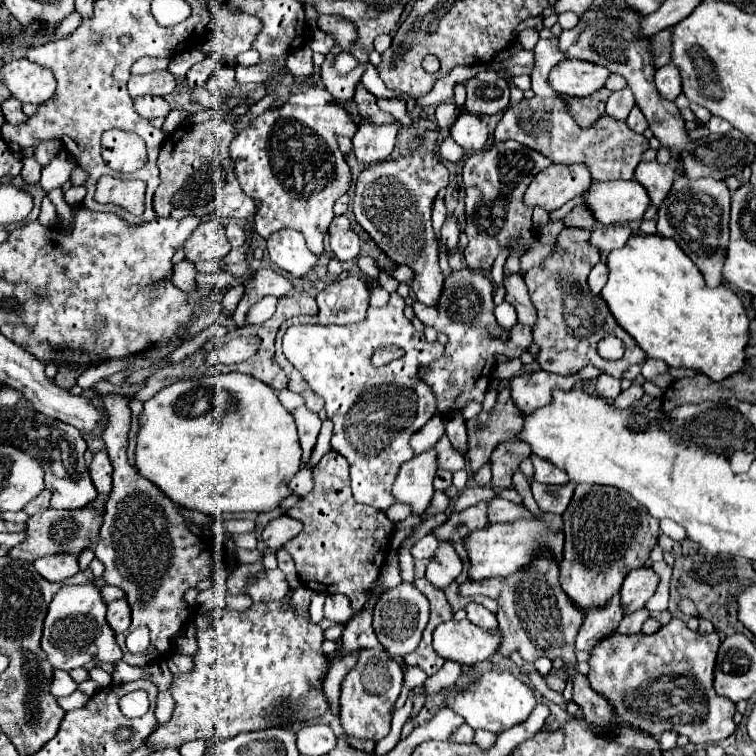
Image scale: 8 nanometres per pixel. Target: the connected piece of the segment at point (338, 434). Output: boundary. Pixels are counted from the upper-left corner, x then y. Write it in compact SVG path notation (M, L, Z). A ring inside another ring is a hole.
M391 293L389 303L379 309L369 309L367 321L353 325L297 325L289 327L283 337L283 353L285 357L303 373L307 383L315 393L325 399L325 411L333 419L335 429L331 437L331 449L343 453L349 461L351 469L351 489L353 497L359 503L385 511L395 503L391 497L391 485L399 465L413 457L413 449L409 445L413 433L417 433L433 415L435 415L435 395L431 389L419 379L417 367L429 365L443 355L441 343L427 343L425 335L419 333L413 323L403 315L405 301L401 295ZM379 345L397 345L403 347L405 357L391 361L383 367L375 367L371 363L373 353Z

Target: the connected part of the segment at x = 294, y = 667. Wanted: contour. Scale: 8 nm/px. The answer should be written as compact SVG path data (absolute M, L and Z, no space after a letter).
M283 601L253 603L245 611L209 611L213 627L197 633L199 651L193 657L193 671L173 677L171 693L175 701L173 717L167 725L157 727L147 739L157 749L181 747L185 741L217 737L233 737L243 731L259 731L267 727L291 727L331 713L331 705L323 691L323 675L327 675L327 655L323 653L323 629L307 619L297 617Z

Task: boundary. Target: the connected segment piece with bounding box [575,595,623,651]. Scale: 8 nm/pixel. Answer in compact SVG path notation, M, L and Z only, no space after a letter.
M615 595L611 599L611 605L607 605L607 609L599 609L585 617L583 627L579 629L575 641L577 651L589 651L599 639L615 633L621 619L623 619L623 609L619 605L619 595Z

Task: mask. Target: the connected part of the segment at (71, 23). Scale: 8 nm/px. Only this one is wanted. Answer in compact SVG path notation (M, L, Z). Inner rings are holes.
M75 10L71 15L69 15L69 17L61 22L59 27L56 29L54 36L56 36L56 39L68 36L81 24L81 21L81 16Z

